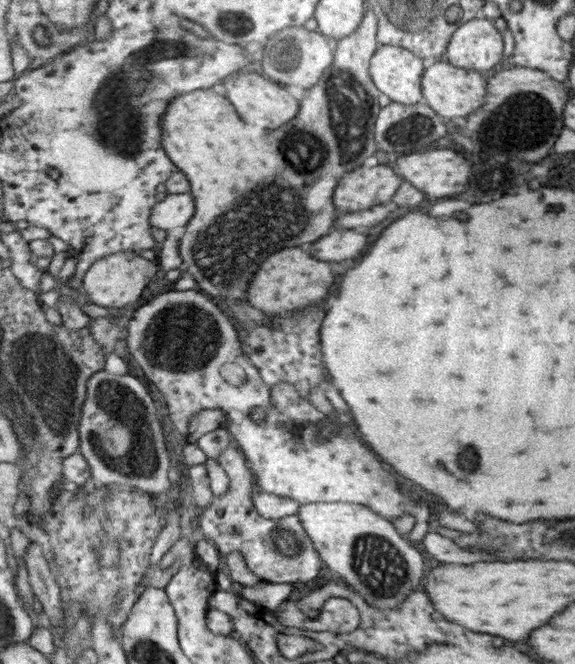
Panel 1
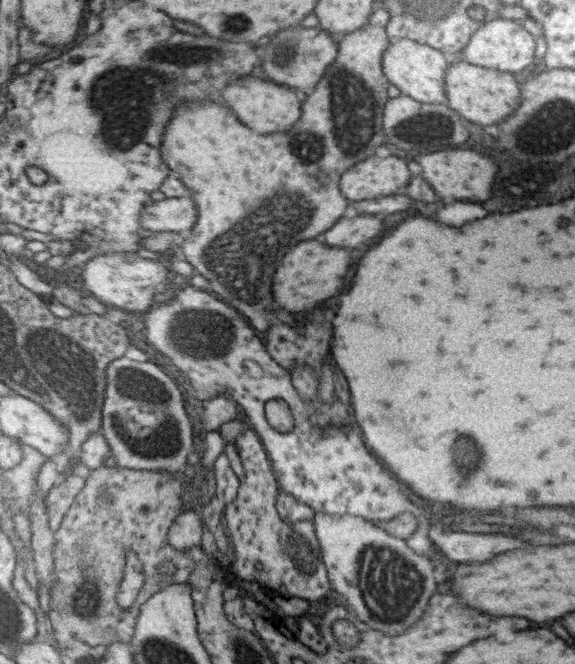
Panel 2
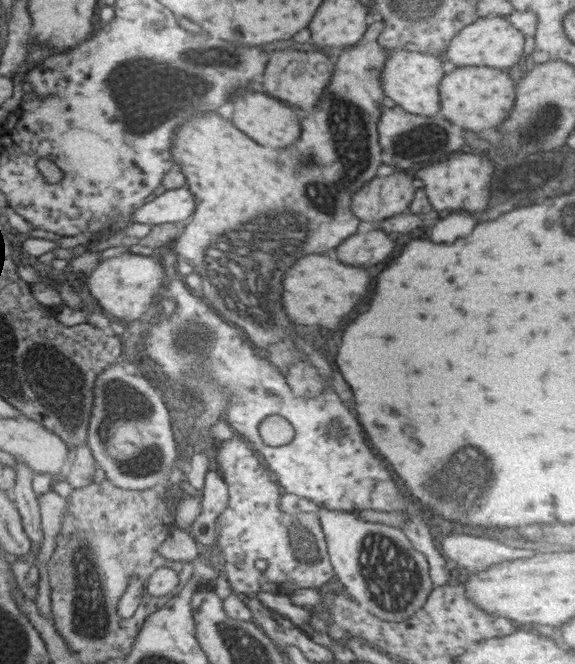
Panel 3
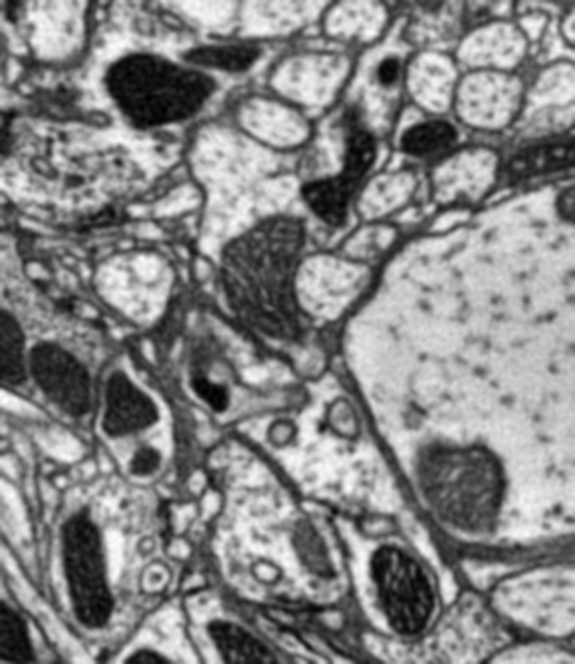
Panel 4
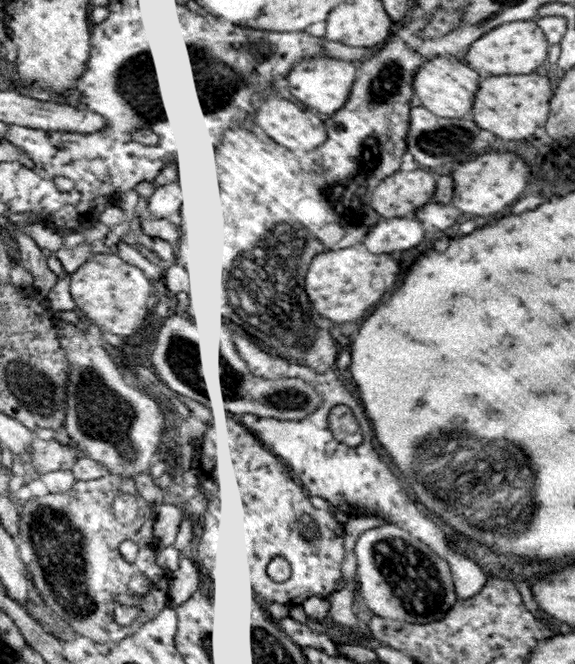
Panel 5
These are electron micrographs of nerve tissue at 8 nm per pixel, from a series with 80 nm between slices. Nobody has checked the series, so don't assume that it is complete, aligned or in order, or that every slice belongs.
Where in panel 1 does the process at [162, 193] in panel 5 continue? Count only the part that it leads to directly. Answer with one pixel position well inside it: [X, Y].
[175, 210]

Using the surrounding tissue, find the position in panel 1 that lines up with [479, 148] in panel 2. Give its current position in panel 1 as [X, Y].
[462, 146]

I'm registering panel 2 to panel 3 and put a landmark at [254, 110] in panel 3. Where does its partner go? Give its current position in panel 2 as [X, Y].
[259, 103]

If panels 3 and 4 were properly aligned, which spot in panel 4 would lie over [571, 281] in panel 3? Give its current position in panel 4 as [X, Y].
[568, 262]

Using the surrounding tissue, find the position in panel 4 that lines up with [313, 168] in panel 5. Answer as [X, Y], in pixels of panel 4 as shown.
[306, 172]

